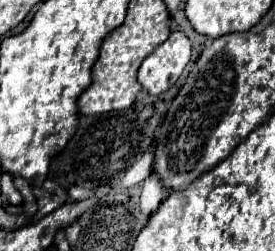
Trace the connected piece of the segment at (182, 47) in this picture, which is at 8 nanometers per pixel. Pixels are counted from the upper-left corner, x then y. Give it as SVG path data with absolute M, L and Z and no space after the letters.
M173 31L165 43L161 43L139 67L139 83L151 95L167 91L183 73L191 59L191 41L185 33Z

